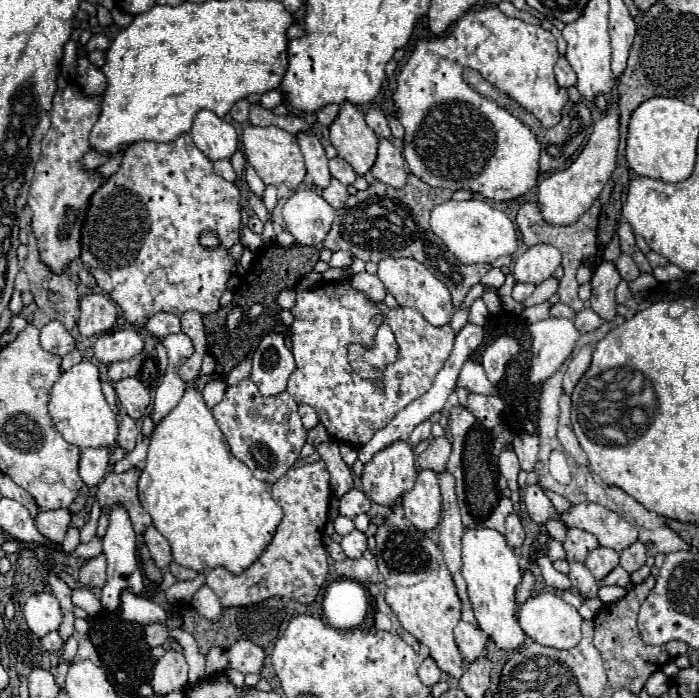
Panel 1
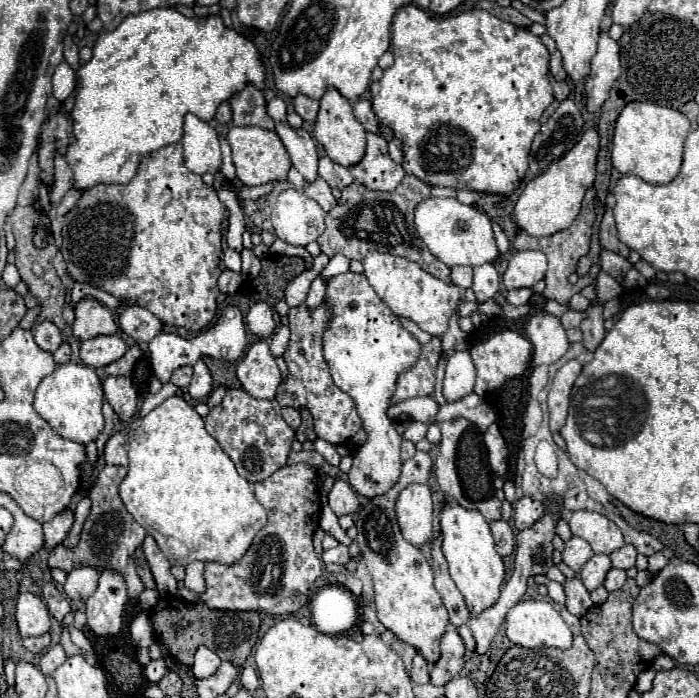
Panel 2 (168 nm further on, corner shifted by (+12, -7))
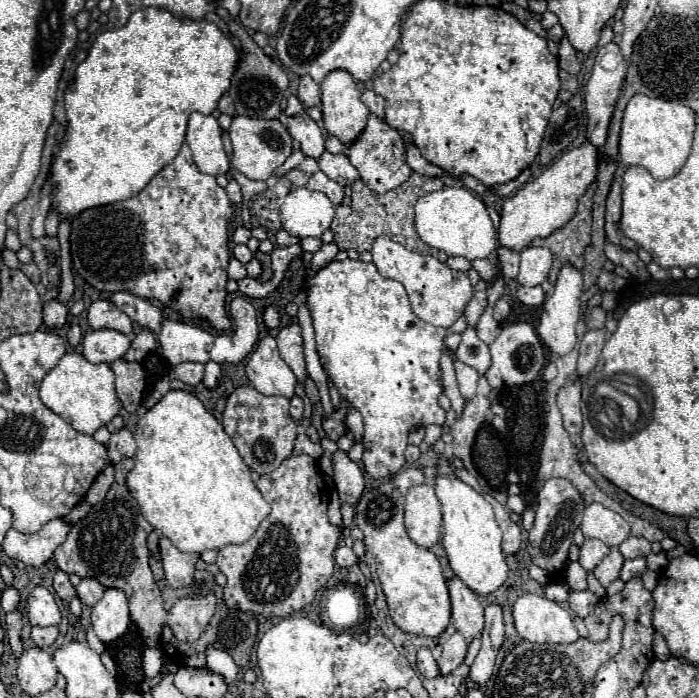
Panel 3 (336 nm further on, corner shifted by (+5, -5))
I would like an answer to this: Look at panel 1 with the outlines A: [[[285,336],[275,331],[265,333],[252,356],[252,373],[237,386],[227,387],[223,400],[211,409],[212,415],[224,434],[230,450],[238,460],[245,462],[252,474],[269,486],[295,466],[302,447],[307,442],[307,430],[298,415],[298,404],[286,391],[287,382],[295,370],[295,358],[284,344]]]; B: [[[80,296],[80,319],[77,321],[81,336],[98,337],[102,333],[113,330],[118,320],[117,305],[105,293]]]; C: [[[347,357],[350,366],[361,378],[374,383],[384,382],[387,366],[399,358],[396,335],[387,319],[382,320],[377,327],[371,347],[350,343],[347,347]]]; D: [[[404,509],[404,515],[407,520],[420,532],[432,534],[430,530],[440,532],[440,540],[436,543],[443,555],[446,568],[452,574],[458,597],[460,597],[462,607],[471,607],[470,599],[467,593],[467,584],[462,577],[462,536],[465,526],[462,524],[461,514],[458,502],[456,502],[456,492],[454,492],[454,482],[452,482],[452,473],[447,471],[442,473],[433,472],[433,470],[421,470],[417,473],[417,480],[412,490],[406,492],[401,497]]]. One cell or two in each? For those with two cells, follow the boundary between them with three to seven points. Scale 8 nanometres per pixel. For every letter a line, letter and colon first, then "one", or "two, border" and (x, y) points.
A: two, border (249, 377), (264, 395), (273, 395), (285, 391)
B: one
C: one
D: two, border (437, 473), (441, 495), (441, 512), (436, 531)

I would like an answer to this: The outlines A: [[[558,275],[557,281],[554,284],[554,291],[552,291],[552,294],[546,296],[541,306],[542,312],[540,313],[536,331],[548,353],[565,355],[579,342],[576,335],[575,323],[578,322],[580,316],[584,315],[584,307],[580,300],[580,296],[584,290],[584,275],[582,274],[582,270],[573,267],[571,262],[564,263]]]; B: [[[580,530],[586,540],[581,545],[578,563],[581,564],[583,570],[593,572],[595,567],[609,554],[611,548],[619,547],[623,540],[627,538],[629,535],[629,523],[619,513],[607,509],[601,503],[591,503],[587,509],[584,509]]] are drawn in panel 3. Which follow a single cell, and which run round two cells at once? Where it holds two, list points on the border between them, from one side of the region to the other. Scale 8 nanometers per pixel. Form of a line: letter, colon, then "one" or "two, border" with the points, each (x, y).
A: one
B: two, border (586, 539), (598, 538), (610, 548)

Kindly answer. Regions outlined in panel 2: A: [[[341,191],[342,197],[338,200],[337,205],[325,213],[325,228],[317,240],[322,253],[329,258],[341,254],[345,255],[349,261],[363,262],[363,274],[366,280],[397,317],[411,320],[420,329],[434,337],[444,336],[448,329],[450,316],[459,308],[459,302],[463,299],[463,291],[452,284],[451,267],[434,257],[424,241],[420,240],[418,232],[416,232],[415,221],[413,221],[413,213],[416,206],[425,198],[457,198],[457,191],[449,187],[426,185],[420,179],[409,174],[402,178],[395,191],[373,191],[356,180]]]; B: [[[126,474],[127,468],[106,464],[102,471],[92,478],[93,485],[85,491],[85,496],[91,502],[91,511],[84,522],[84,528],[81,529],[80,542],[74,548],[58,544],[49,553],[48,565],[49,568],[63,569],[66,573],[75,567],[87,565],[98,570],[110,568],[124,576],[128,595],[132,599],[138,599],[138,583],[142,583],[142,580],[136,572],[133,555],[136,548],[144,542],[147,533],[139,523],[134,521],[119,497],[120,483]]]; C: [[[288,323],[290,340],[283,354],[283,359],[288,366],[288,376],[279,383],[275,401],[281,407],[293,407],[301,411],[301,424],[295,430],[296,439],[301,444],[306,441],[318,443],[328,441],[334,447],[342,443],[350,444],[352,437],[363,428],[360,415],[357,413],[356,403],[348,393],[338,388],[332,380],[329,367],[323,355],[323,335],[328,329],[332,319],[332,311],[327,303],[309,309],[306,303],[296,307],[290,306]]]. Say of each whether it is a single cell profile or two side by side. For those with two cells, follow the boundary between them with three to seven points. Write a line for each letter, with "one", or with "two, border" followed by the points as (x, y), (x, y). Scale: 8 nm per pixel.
A: two, border (363, 261), (370, 250), (389, 252), (413, 260), (423, 270), (451, 284)
B: one
C: two, border (300, 410), (305, 408), (312, 417), (313, 429), (318, 440)

